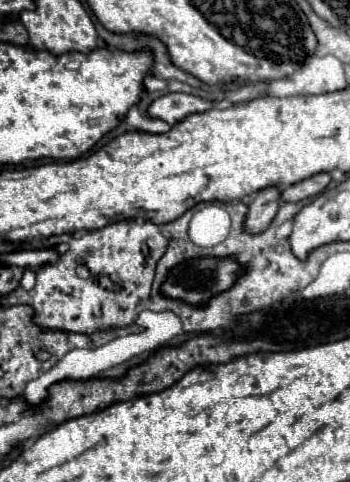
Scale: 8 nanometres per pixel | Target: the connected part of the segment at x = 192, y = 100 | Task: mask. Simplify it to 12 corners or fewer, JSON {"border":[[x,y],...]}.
{"border":[[168,93],[152,101],[150,119],[174,125],[204,113],[212,101]]}

